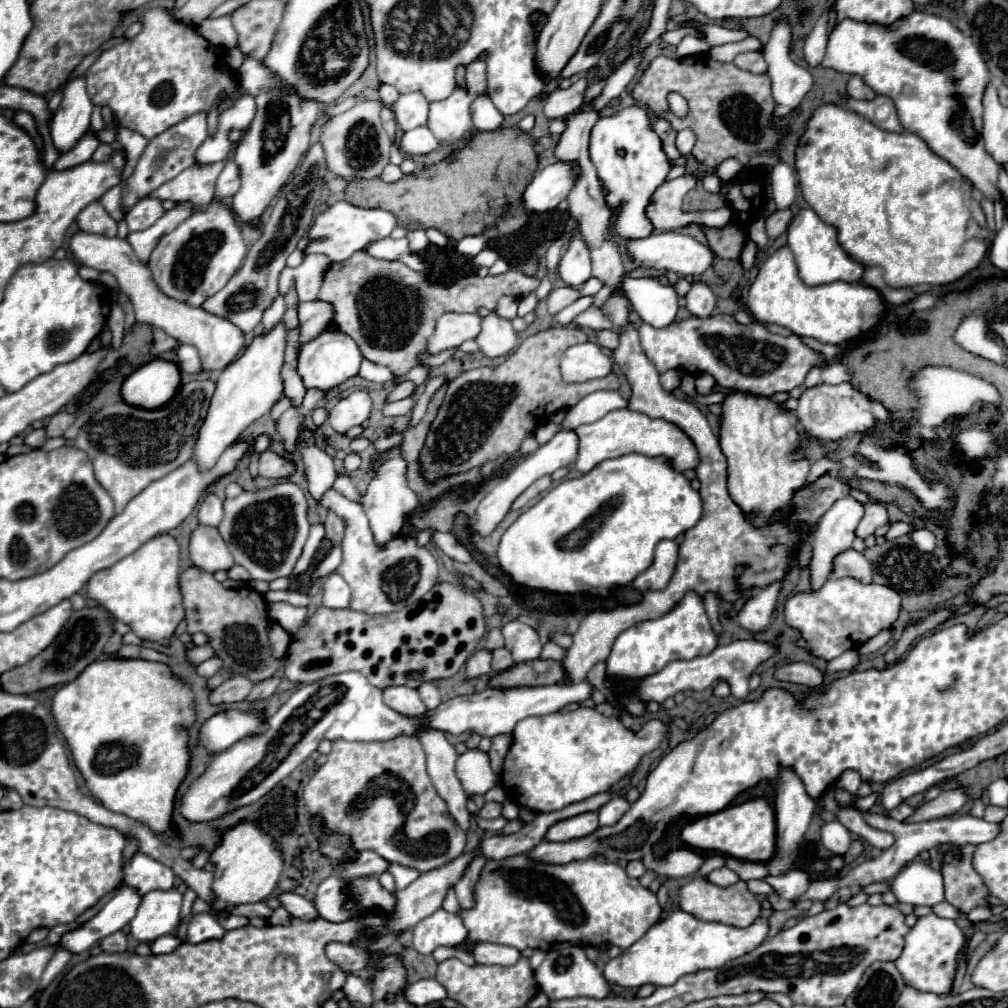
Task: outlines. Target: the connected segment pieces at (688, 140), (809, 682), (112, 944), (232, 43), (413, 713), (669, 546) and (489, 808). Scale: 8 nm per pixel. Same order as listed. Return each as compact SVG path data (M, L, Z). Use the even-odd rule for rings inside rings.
M684 129L684 131L680 131L680 133L678 133L676 145L678 145L678 149L680 149L680 153L682 153L684 157L686 157L686 155L690 155L690 151L692 151L694 143L696 143L696 135L694 135L694 131L692 131L692 129Z
M794 661L788 665L782 665L774 671L774 679L778 681L788 681L788 683L800 683L806 687L820 687L824 673L812 667L810 663L804 661Z
M116 931L100 941L100 949L104 953L126 953L126 935L122 931Z
M224 15L224 17L216 17L216 19L204 19L200 25L194 27L196 33L204 39L208 39L214 47L224 47L224 49L230 49L230 47L236 47L236 31L232 27L232 21L230 21L230 15Z
M388 687L384 689L384 703L406 715L406 717L412 717L412 719L420 719L420 721L426 721L426 707L418 695L416 689L410 689L410 687Z
M660 541L656 545L654 563L632 581L632 587L638 589L638 591L664 589L668 585L672 573L674 573L676 561L678 561L678 545L676 545L676 541Z
M486 803L486 805L478 811L478 815L480 815L482 819L496 819L496 817L502 815L502 805L500 805L500 803Z

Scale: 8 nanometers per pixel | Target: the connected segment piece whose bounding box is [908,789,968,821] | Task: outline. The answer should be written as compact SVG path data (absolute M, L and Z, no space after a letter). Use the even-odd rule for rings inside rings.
M952 789L952 791L942 791L934 801L928 801L920 805L908 821L930 821L930 819L940 819L946 815L954 815L960 811L960 807L968 801L968 793L964 789Z

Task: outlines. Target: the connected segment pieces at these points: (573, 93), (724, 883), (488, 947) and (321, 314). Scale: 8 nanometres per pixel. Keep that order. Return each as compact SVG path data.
M582 75L568 89L556 89L544 103L544 115L548 119L556 119L556 117L564 117L564 115L576 111L582 103L584 87L588 87L590 81L592 81L592 75Z
M730 867L714 869L712 873L706 875L706 879L708 879L710 883L714 883L714 885L720 885L720 887L730 887L730 885L734 885L736 881L740 881L738 873L736 873L734 869L730 869Z
M480 943L476 951L472 951L478 963L484 965L516 965L520 959L520 951L506 945L492 945L492 943Z
M300 303L300 345L304 345L308 339L314 339L316 335L320 335L320 331L328 329L330 325L332 307L328 307L328 303Z

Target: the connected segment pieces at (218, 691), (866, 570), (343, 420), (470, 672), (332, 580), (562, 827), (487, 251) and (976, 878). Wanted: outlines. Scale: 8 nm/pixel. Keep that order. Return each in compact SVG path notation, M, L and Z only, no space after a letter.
M234 675L232 679L224 681L220 687L216 687L210 693L210 701L212 703L234 703L234 701L242 701L248 697L250 689L254 687L254 683L244 677L244 675Z
M846 549L834 557L832 577L854 577L862 583L872 583L872 565L864 559L862 553Z
M354 391L348 397L340 399L332 407L330 415L336 415L336 427L342 427L342 433L346 433L348 429L362 425L370 417L370 409L372 409L372 401L368 393Z
M476 651L468 663L466 663L466 681L474 679L474 677L482 677L490 673L490 661L492 661L492 653L488 651Z
M330 573L324 579L324 605L326 607L348 607L348 599L350 599L350 587L348 583L344 583L344 579L340 579L340 575Z
M598 813L576 815L576 819L564 819L564 823L556 823L552 831L548 831L548 841L572 841L586 835L592 835L598 829Z
M486 247L476 257L472 259L475 267L491 267L496 260L499 259L499 254L496 250Z
M956 847L950 855L944 857L944 887L946 887L946 901L952 903L958 911L970 913L978 905L988 905L988 889L984 887L980 875L972 871L972 851L976 847Z

